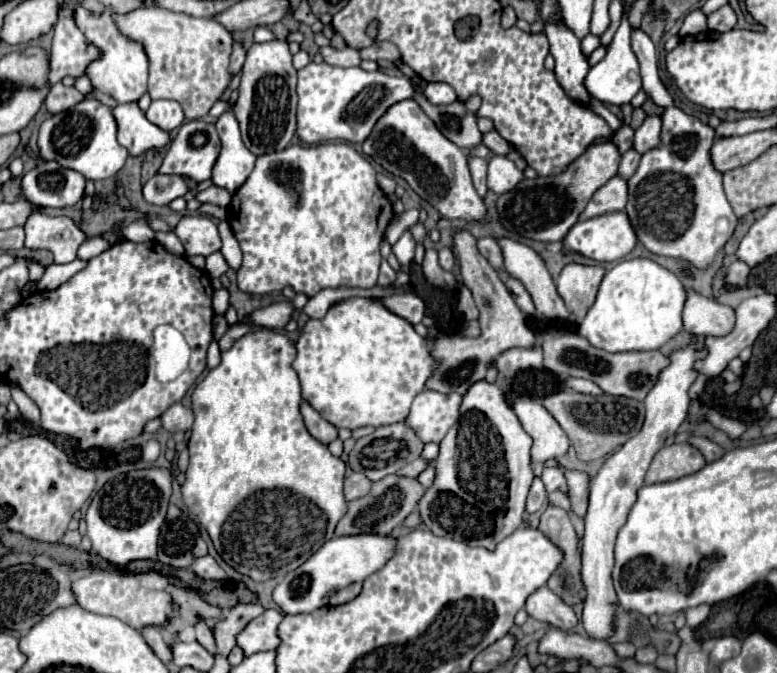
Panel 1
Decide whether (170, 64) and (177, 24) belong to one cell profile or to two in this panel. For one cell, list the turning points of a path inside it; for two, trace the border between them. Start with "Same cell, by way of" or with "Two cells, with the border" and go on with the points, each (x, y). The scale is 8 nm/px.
Same cell, by way of (171, 44)

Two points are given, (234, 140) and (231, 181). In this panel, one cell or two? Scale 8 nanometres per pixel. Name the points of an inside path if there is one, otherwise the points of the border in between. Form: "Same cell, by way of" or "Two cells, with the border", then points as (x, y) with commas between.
Same cell, by way of (230, 161)

